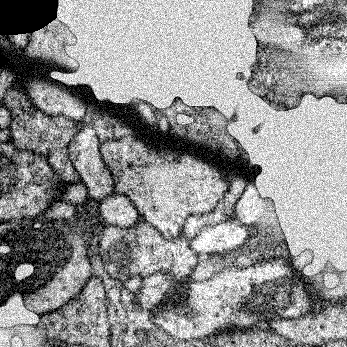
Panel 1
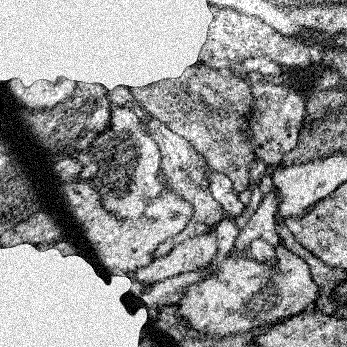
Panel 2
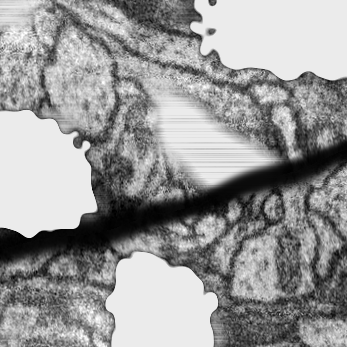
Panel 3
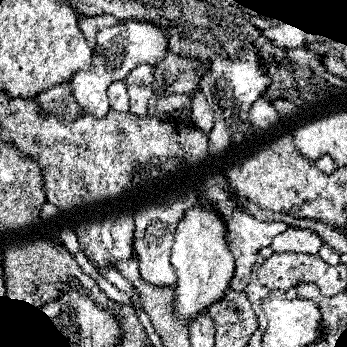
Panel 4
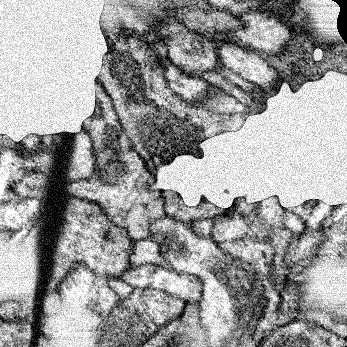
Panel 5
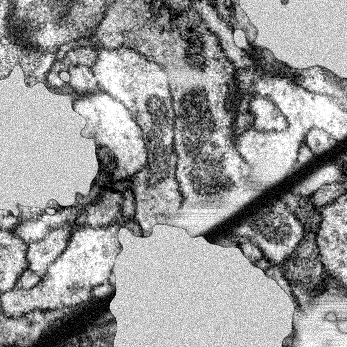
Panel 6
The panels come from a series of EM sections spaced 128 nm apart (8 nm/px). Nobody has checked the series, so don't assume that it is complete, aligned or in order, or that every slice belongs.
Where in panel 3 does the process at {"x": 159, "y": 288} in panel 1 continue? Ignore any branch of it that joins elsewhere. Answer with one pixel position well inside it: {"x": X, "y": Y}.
{"x": 219, "y": 260}

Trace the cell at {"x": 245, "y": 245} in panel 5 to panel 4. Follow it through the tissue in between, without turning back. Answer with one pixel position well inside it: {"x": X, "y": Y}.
{"x": 203, "y": 117}

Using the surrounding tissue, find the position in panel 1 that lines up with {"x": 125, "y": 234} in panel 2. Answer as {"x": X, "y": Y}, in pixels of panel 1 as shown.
{"x": 163, "y": 205}

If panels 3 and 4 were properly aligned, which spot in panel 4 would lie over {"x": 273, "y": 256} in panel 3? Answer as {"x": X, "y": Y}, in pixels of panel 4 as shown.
{"x": 139, "y": 47}

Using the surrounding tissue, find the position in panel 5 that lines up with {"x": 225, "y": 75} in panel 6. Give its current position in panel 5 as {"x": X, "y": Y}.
{"x": 139, "y": 48}

